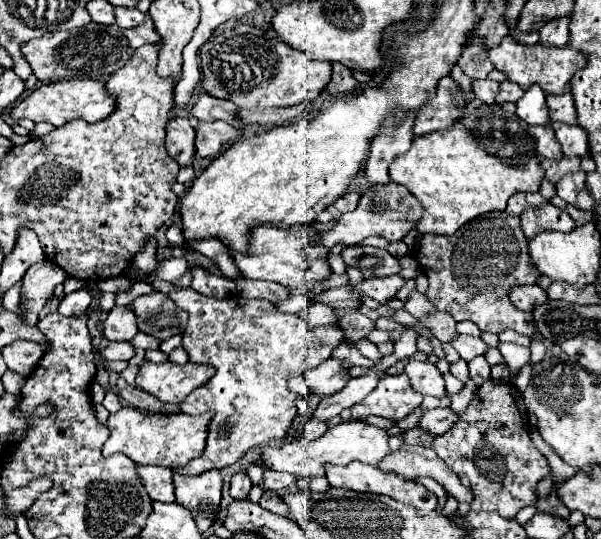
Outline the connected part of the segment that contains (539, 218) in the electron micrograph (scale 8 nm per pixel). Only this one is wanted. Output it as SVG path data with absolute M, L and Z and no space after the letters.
M544 204L538 208L526 208L520 214L522 220L522 230L526 238L536 236L536 232L542 230L558 230L558 232L572 232L576 226L570 214L562 208L556 208L554 204Z

